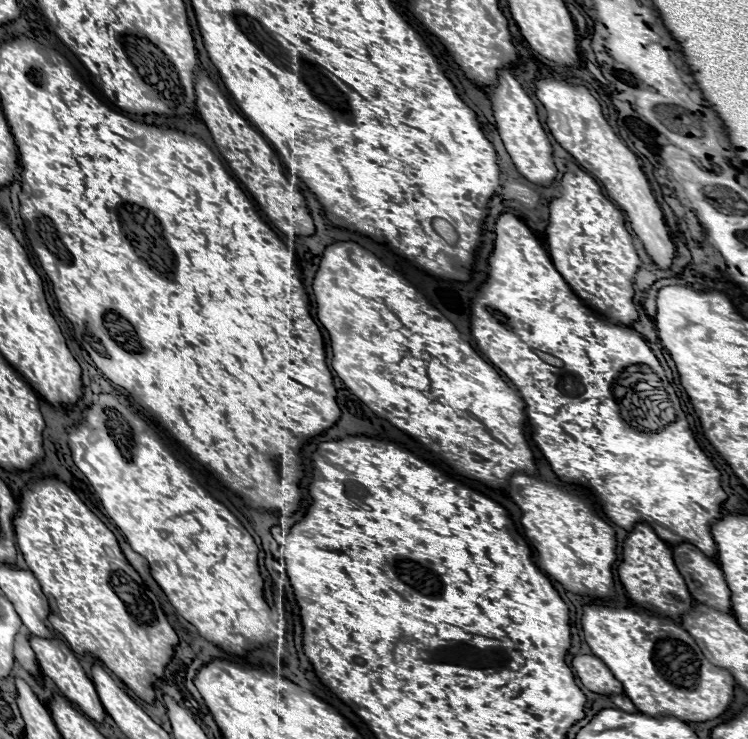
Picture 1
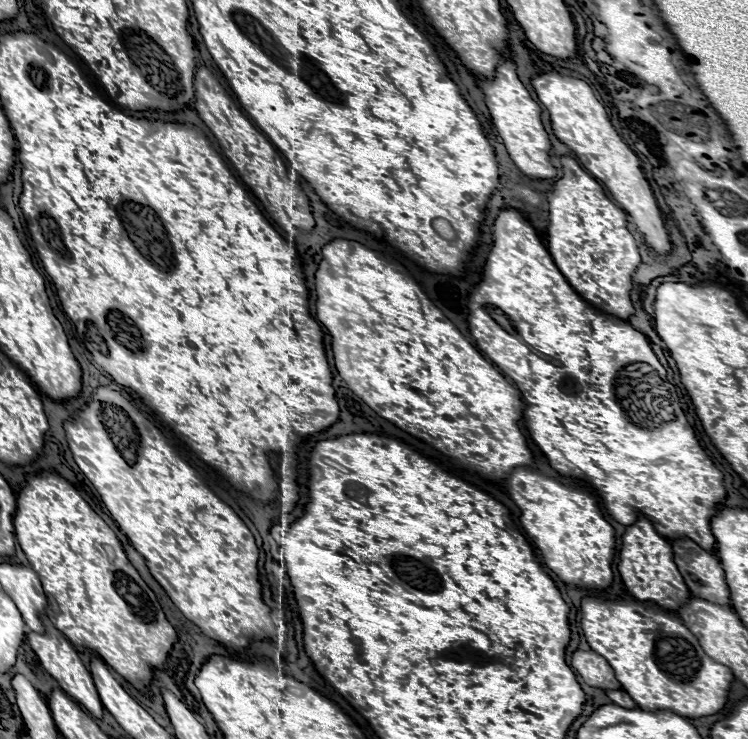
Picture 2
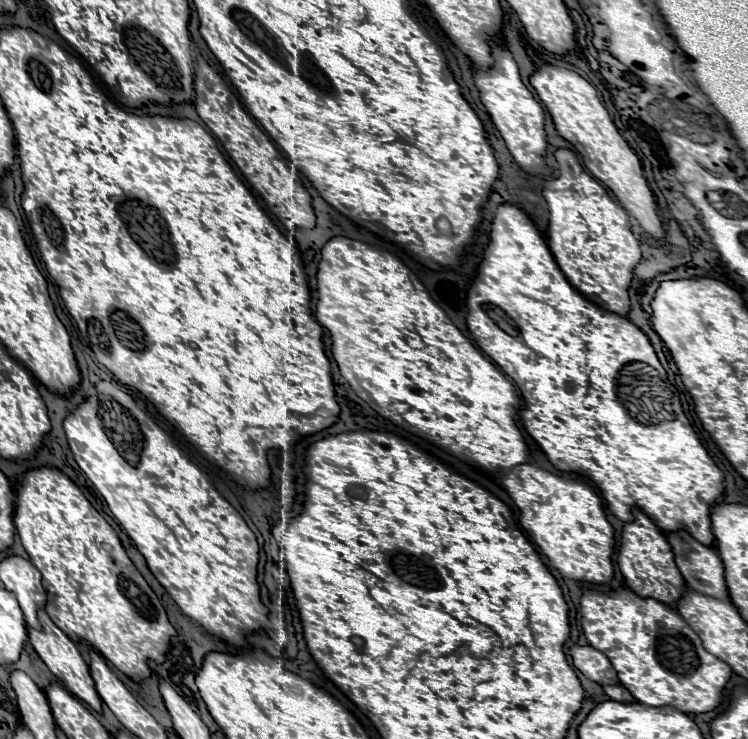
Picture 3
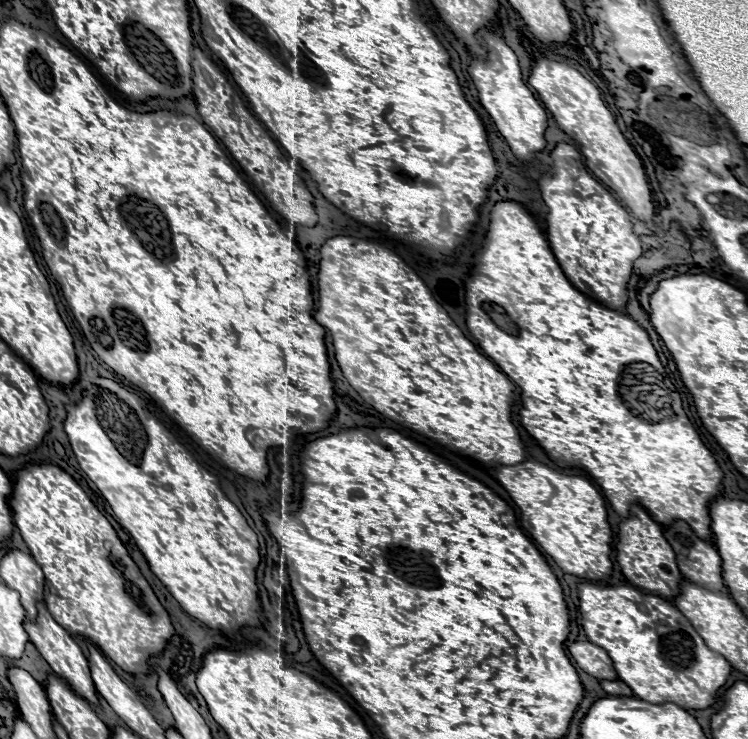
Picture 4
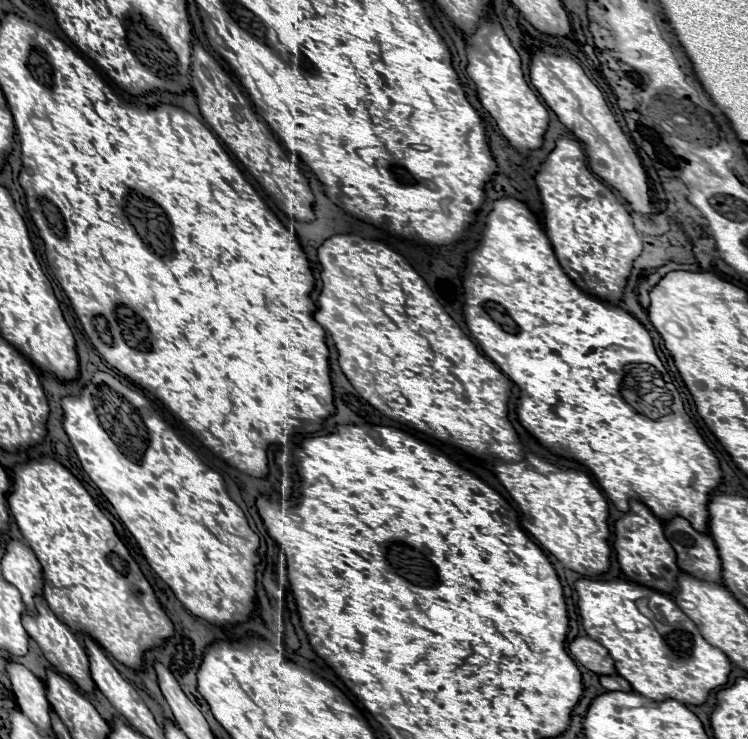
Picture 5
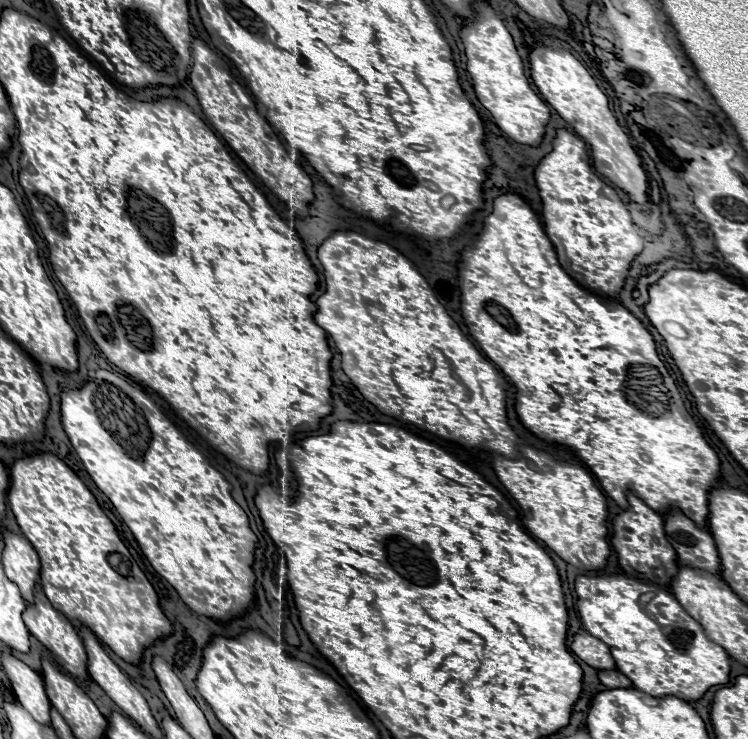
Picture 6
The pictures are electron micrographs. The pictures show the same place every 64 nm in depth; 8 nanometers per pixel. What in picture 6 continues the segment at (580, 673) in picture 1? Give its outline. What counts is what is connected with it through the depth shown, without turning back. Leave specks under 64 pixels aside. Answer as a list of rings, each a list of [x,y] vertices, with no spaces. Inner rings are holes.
[[[584,630],[578,632],[570,644],[570,650],[584,660],[588,666],[596,670],[614,670],[614,658],[610,654],[610,648],[604,642],[598,642],[598,638],[586,634]]]

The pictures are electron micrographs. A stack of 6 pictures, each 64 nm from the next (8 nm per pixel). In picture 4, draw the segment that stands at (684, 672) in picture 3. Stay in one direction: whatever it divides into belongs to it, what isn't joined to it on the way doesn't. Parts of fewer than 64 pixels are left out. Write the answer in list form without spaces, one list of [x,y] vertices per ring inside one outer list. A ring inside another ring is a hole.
[[[578,584],[580,592],[580,614],[582,628],[588,640],[608,652],[618,672],[618,678],[628,684],[636,698],[646,702],[674,702],[684,710],[704,710],[710,708],[716,700],[718,688],[722,688],[732,672],[732,666],[720,656],[708,650],[698,632],[690,622],[666,600],[650,594],[642,594],[632,586],[608,586],[600,588],[594,584]]]

